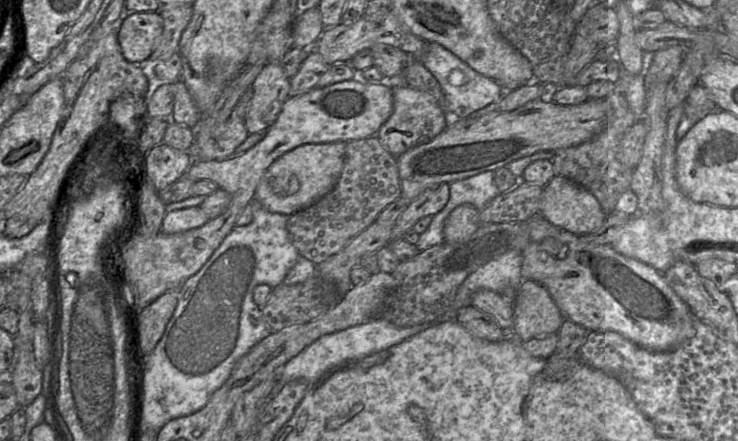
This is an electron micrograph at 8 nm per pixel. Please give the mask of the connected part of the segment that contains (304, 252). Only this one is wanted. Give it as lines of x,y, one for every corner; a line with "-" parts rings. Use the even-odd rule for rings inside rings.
378,136
352,140
347,142
343,168
335,187
311,206
289,215
286,227
300,256
319,264
339,252
357,234
375,222
387,205
401,196
397,159
383,146

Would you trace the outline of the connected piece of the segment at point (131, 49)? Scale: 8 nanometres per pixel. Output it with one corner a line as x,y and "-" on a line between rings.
158,12
124,14
117,40
124,58
139,63
150,57
163,31
163,18

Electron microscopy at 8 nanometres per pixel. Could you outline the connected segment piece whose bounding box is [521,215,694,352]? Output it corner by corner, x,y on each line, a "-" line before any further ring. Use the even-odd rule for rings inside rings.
541,215
530,218
531,241
522,252
524,280
542,285
563,316
591,331
614,331
652,351
671,350
694,335
693,317
686,303
667,284
664,276
648,264
626,257
609,244
598,244
561,229

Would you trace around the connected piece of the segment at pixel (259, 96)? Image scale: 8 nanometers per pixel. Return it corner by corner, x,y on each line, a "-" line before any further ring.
268,62
251,85
253,96
245,115
249,134
266,131
277,119
290,93
290,78
279,62

